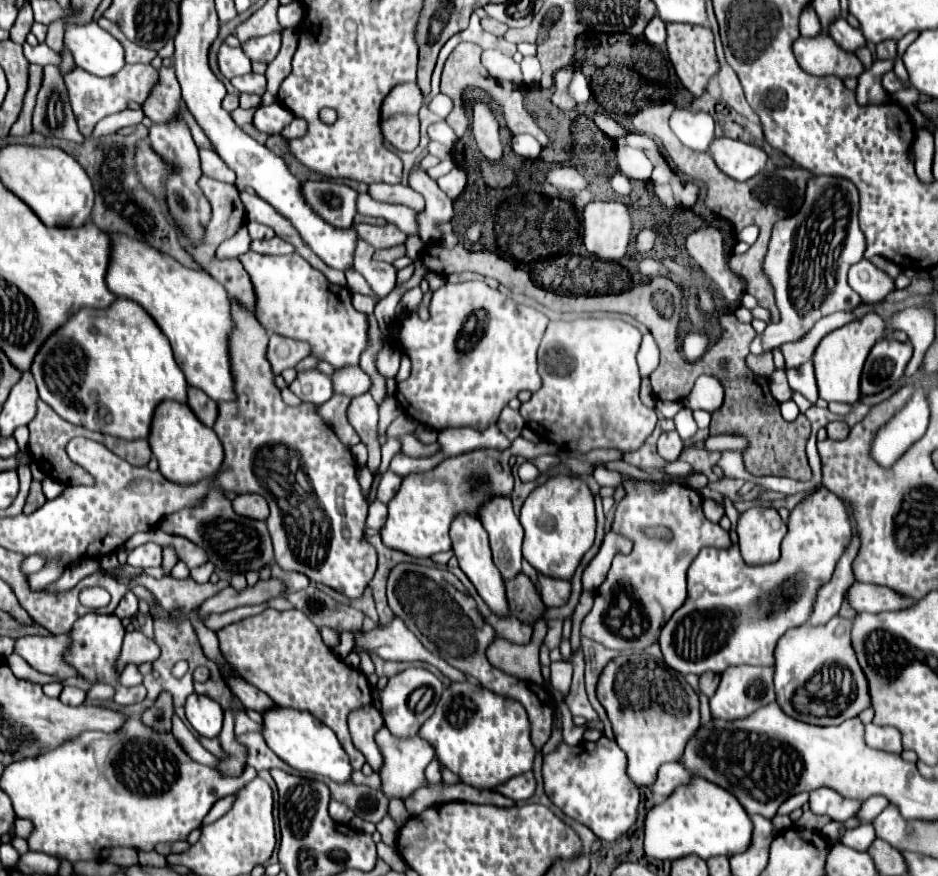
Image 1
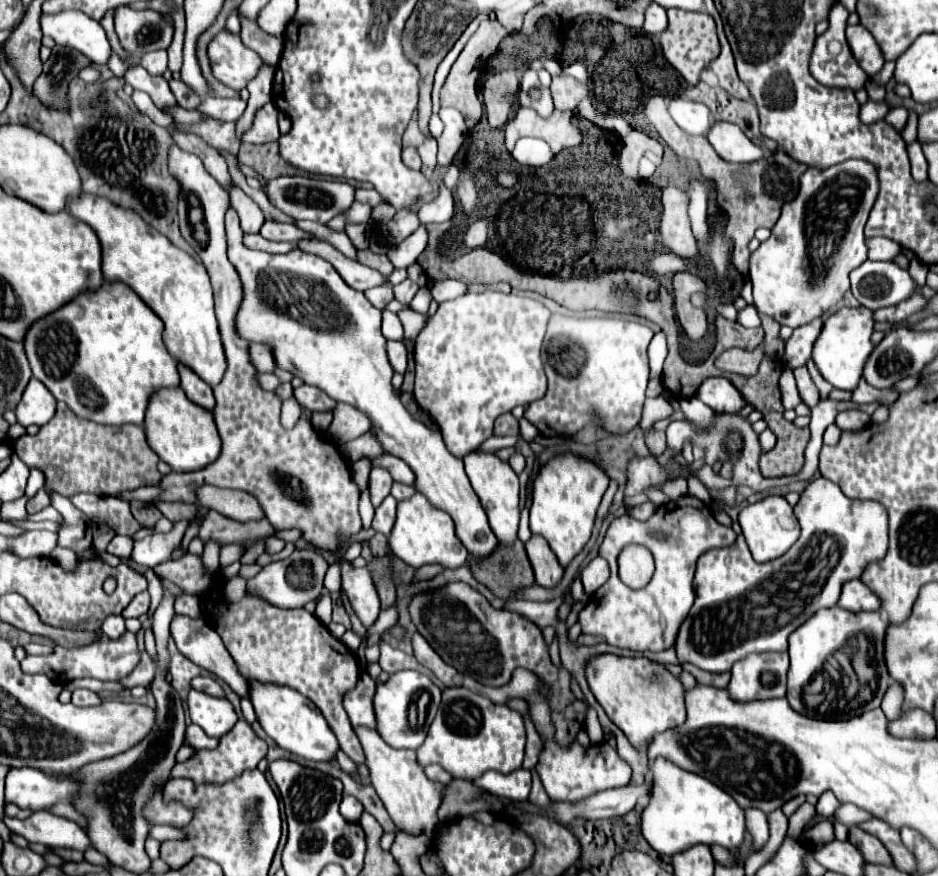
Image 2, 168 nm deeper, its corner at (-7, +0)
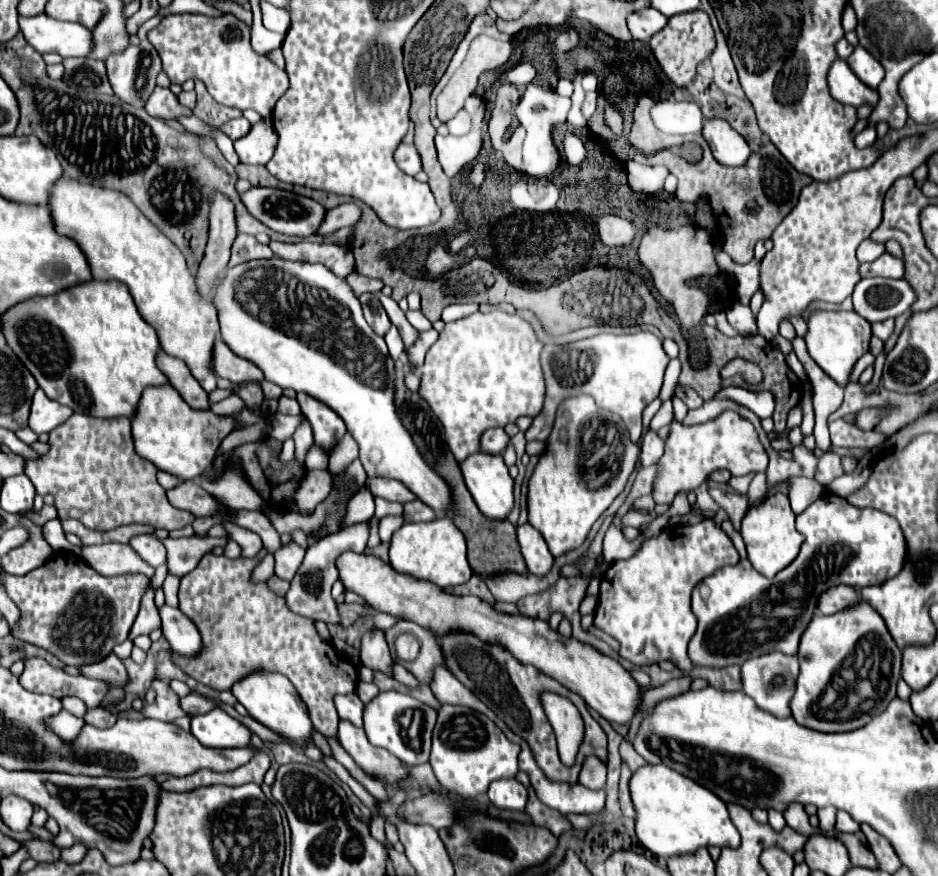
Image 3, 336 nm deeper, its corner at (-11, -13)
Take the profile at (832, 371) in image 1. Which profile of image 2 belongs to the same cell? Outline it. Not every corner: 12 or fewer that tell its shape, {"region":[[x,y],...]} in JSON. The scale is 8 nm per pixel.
{"region":[[874,312],[826,318],[812,360],[822,378],[854,392],[872,342]]}

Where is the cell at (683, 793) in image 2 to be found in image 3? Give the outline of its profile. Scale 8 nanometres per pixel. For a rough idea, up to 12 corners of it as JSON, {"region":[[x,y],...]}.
{"region":[[666,765],[630,777],[658,857],[738,847],[726,803]]}

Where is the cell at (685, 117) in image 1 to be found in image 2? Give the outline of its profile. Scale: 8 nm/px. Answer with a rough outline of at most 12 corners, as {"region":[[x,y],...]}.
{"region":[[670,100],[674,122],[692,136],[706,136],[712,126],[710,108]]}

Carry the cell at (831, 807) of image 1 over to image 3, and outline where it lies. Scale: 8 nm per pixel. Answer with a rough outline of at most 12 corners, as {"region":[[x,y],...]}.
{"region":[[836,807],[818,809],[820,829],[832,831]]}

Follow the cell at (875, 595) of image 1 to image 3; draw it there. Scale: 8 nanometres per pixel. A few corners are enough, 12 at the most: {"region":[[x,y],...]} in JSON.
{"region":[[830,587],[816,601],[816,609],[832,615],[858,601],[854,587]]}

